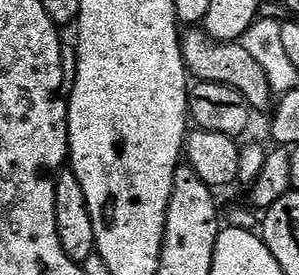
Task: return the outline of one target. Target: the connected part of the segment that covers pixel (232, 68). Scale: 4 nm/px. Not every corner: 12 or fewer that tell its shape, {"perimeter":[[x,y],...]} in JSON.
{"perimeter":[[202,29],[180,36],[193,80],[230,85],[253,112],[274,96],[243,42],[218,43]]}

